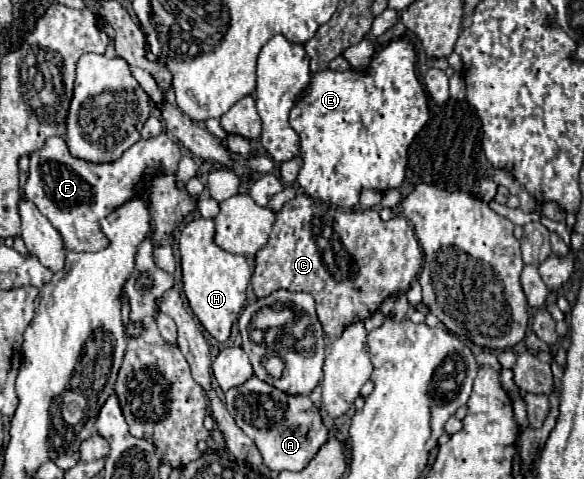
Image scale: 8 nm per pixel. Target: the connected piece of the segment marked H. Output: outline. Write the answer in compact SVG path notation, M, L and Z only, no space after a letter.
M194 218L192 222L188 222L180 234L178 248L184 294L192 312L198 316L206 332L210 332L218 342L226 342L230 336L230 328L238 320L246 302L252 268L244 256L230 254L214 242L214 222L208 218Z

